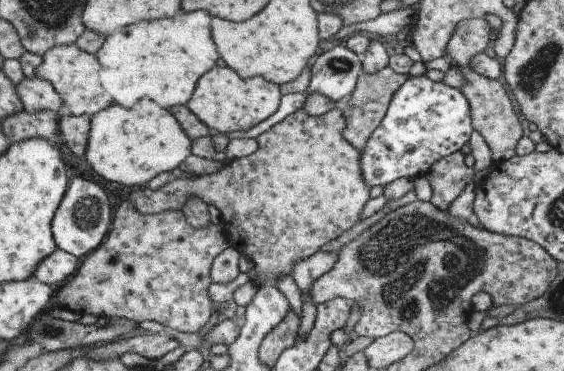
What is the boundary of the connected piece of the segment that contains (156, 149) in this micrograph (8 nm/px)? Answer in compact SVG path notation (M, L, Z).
M141 99L137 109L125 109L117 103L96 111L90 115L88 136L84 149L84 160L87 165L97 173L99 177L119 183L119 185L128 185L129 187L143 187L143 184L159 173L171 171L177 167L181 161L190 154L191 140L185 135L182 129L179 129L177 121L171 117L167 109L158 107L149 99Z

